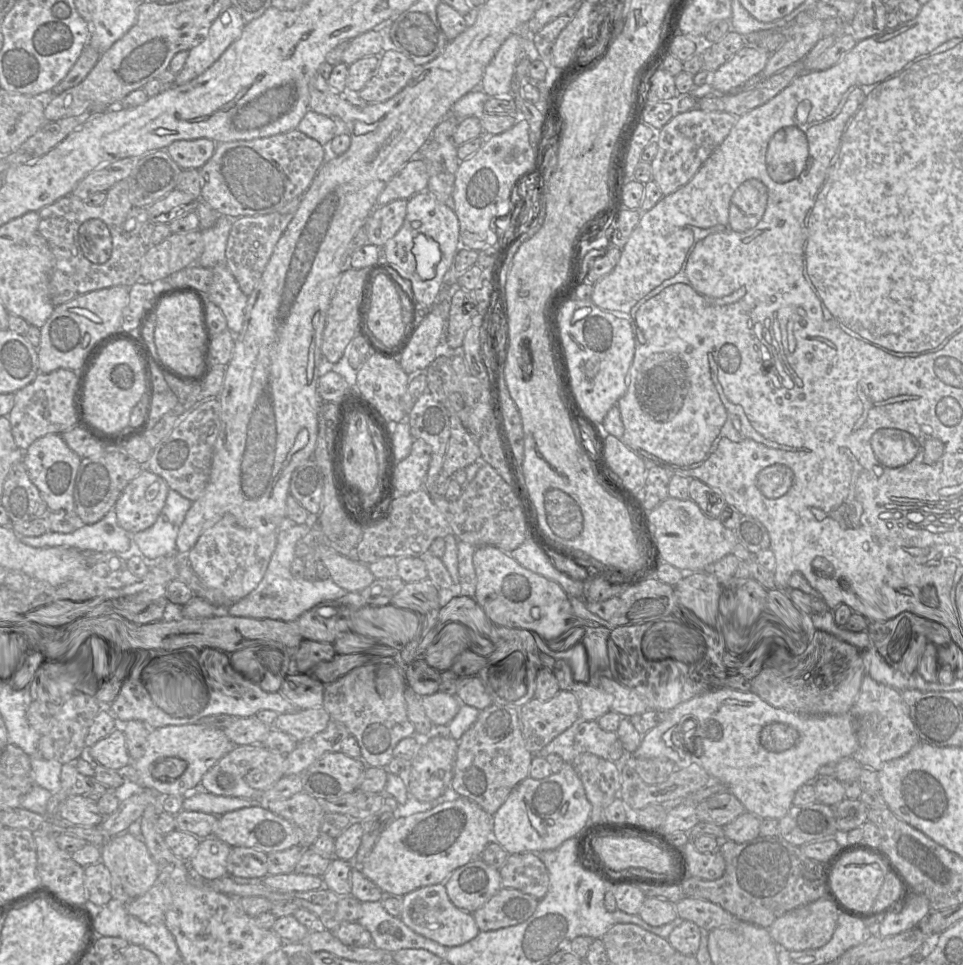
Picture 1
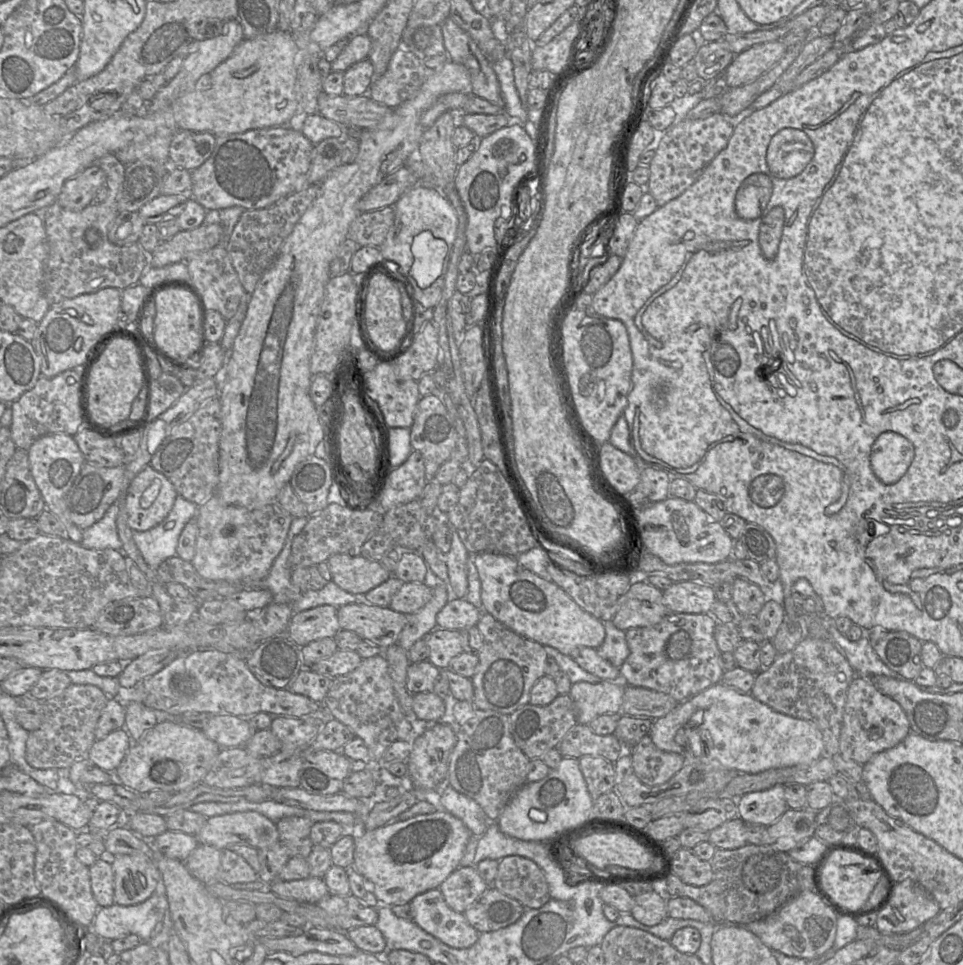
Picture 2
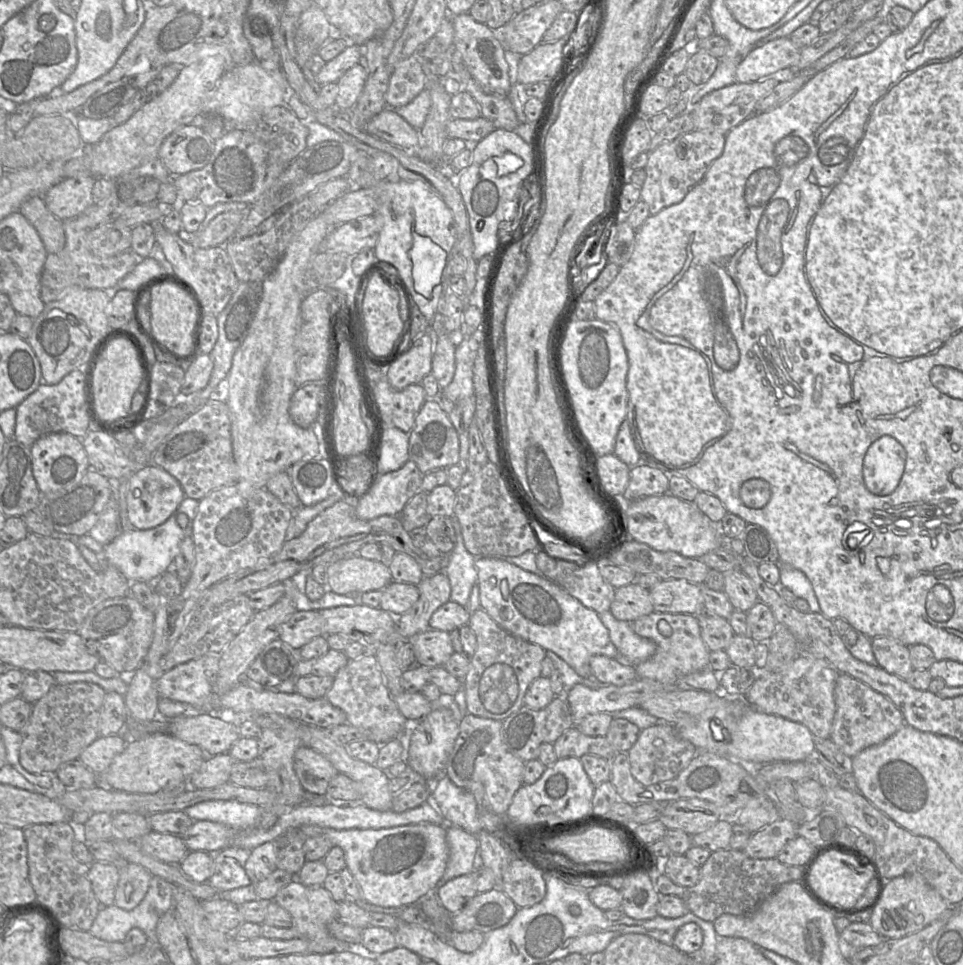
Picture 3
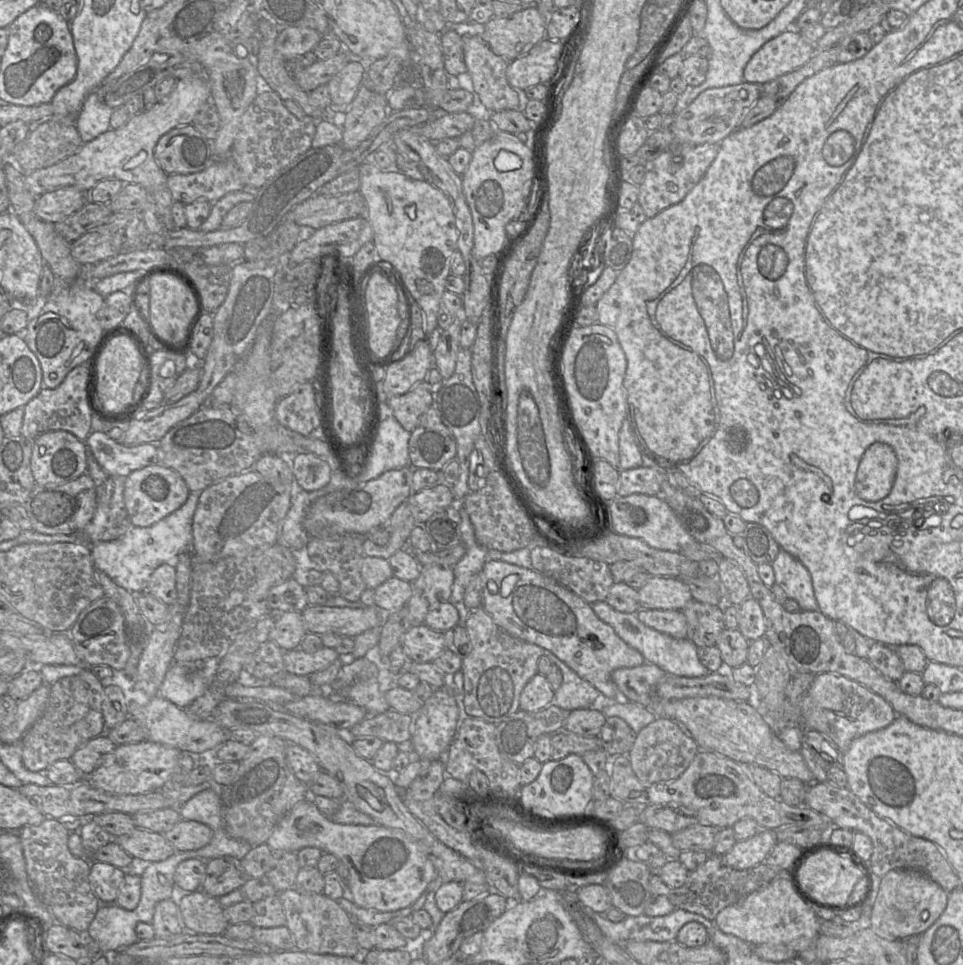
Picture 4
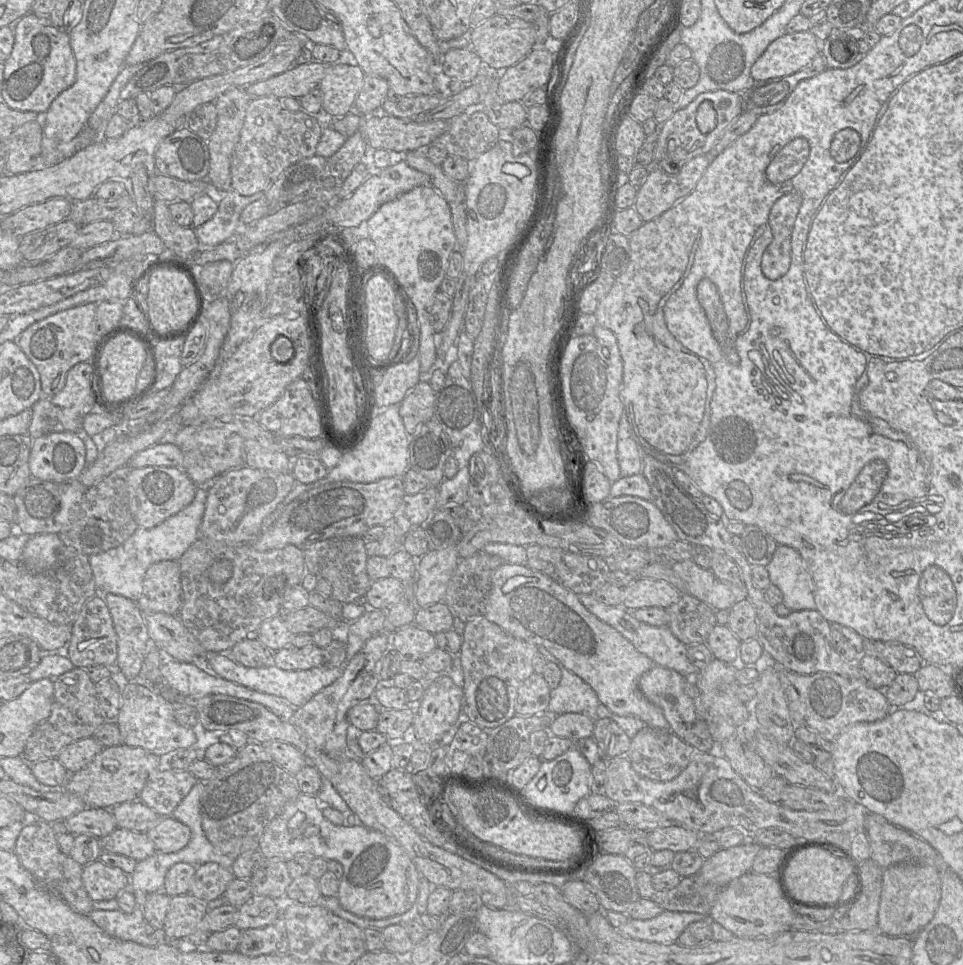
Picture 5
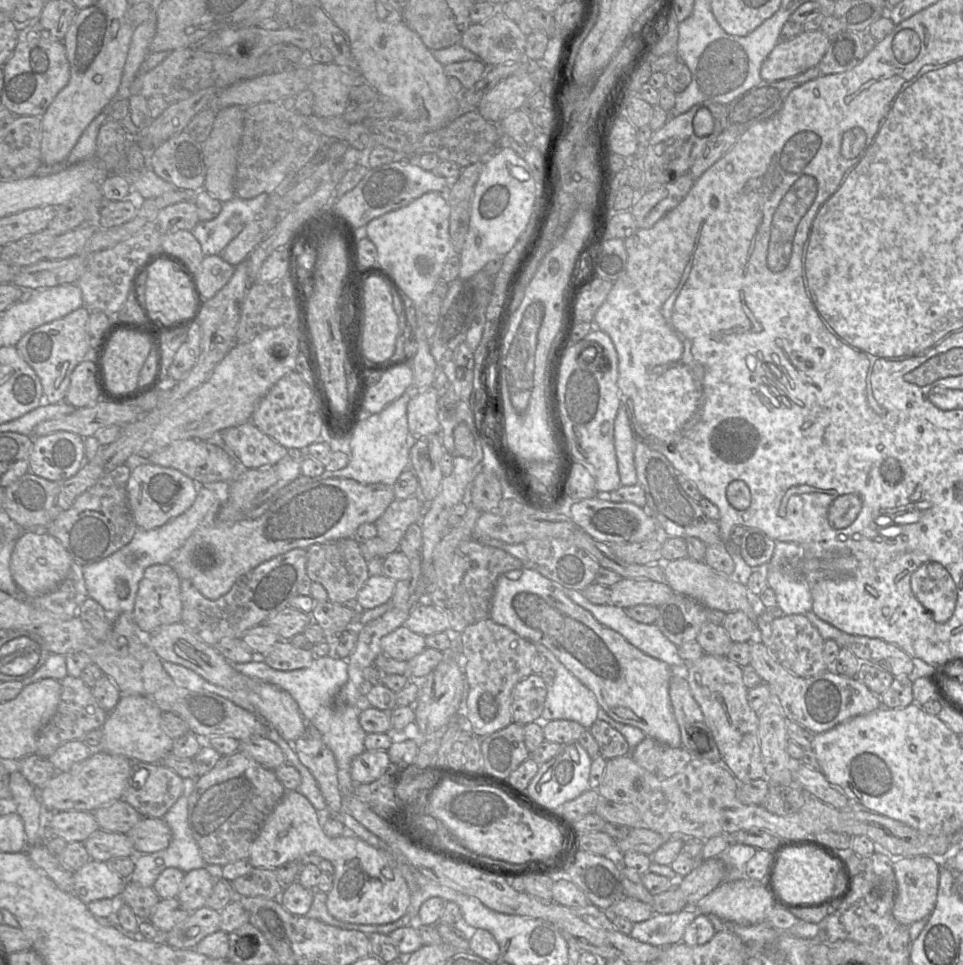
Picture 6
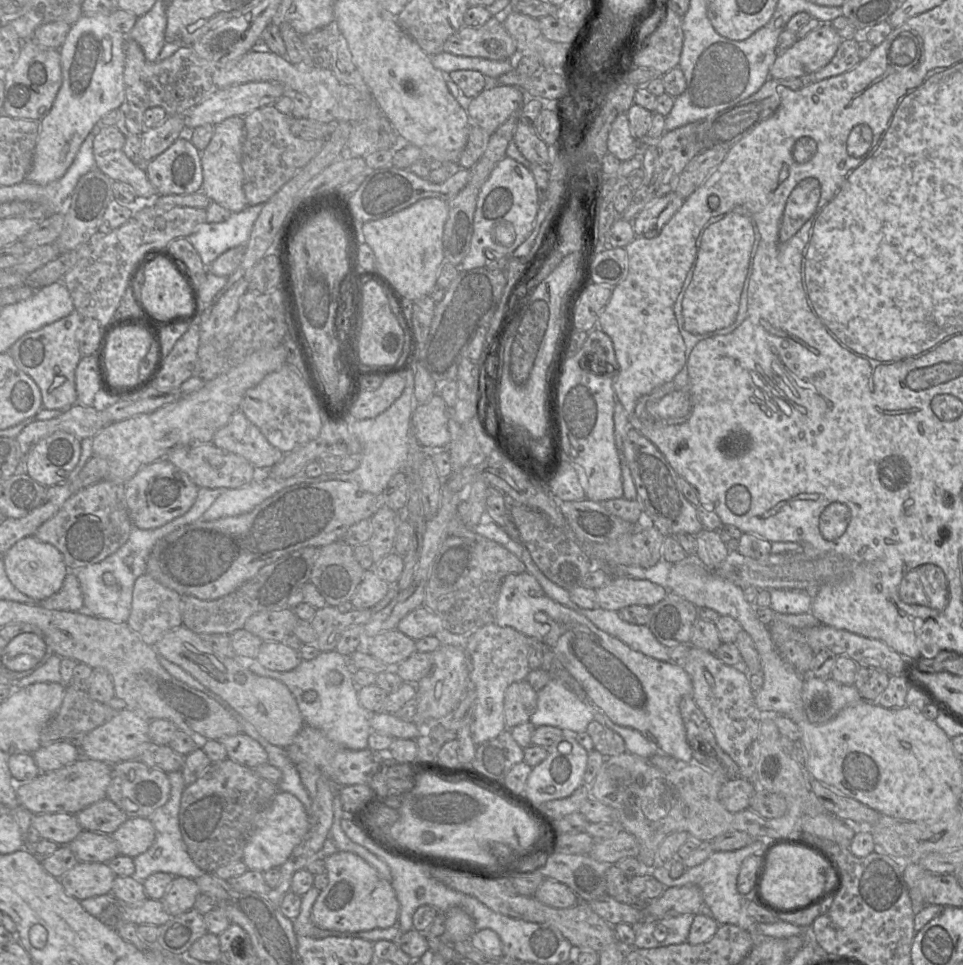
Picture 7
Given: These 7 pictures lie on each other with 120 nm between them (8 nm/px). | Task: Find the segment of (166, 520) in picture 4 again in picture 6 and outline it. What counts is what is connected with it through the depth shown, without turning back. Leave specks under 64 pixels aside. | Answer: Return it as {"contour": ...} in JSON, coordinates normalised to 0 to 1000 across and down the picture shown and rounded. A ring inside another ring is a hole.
{"contour":[[[206,504],[201,521],[191,532],[161,548],[142,547],[139,555],[130,566],[102,582],[85,587],[91,619],[103,625],[115,639],[125,635],[136,636],[144,603],[151,590],[160,584],[175,582],[182,572],[211,542],[224,542],[226,527],[226,514],[212,504]],[[121,600],[127,600],[132,605],[133,616],[130,621],[124,620],[120,615],[119,603]]]}

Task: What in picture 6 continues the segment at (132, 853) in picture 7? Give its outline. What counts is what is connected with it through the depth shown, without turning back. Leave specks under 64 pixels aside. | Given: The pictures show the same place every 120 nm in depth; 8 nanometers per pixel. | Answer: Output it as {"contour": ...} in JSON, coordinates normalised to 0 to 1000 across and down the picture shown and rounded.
{"contour":[[[147,848],[131,865],[138,874],[141,885],[156,885],[173,879],[179,869],[179,862],[169,848]]]}

